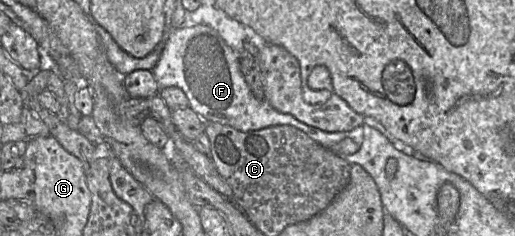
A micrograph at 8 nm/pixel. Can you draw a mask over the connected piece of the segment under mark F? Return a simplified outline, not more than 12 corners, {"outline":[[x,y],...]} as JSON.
{"outline":[[210,26],[171,29],[152,74],[206,122],[311,128],[253,95]]}

